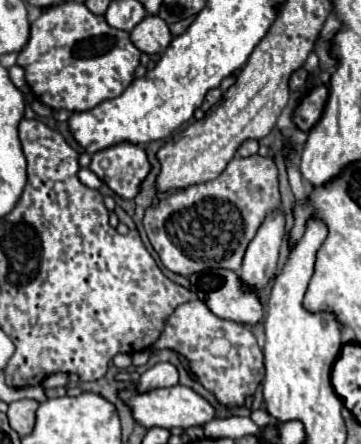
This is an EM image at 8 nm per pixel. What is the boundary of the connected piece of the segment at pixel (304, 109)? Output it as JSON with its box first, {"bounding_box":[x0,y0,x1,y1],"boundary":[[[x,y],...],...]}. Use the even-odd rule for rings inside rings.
{"bounding_box":[292,84,330,132],"boundary":[[[318,84],[300,100],[298,108],[292,114],[292,120],[300,130],[310,132],[320,122],[320,118],[324,114],[326,100],[328,100],[328,94],[330,94],[328,88],[324,84]]]}

